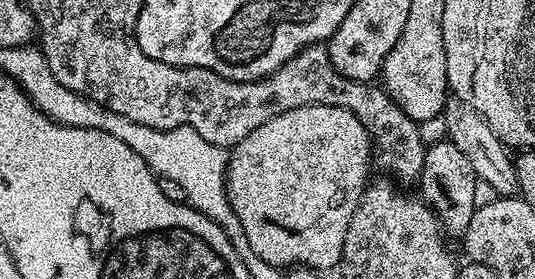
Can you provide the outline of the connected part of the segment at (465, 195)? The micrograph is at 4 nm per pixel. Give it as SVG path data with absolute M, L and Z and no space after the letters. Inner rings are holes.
M448 138L438 144L430 144L425 150L423 170L419 177L419 195L429 208L437 215L437 221L450 237L464 237L467 226L471 226L471 214L475 214L475 182L478 180L475 170L471 170L471 162L467 162L467 154L459 150Z

